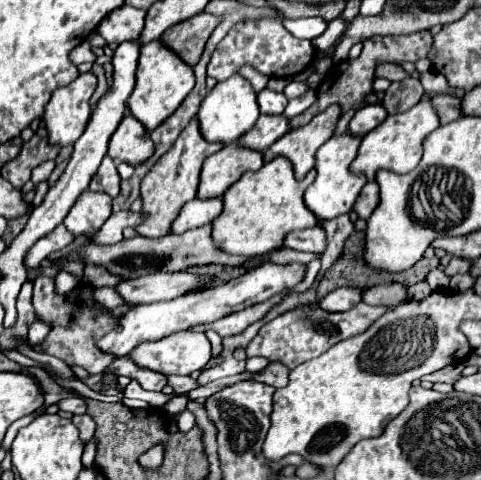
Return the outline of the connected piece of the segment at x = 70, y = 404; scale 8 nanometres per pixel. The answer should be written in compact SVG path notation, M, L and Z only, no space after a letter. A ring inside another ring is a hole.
M81 397L61 399L61 401L57 403L57 407L59 407L61 411L69 411L69 413L73 413L73 415L83 415L83 413L87 411L87 405L85 405L85 401L83 401Z

